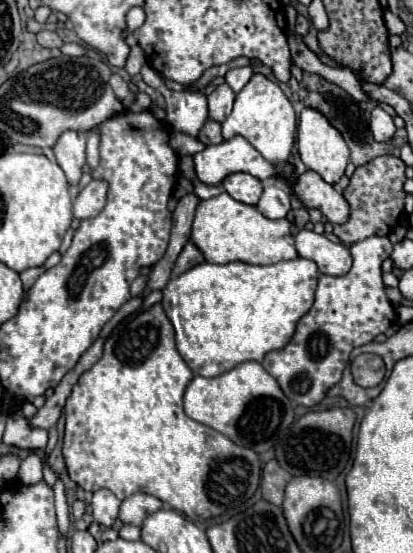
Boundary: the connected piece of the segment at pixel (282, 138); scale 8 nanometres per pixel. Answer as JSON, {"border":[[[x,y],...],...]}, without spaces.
{"border":[[[253,73],[249,83],[237,93],[233,111],[223,121],[223,139],[231,139],[235,135],[245,137],[267,161],[287,161],[295,143],[297,115],[293,111],[291,101],[285,97],[281,87],[267,79],[261,73]]]}

